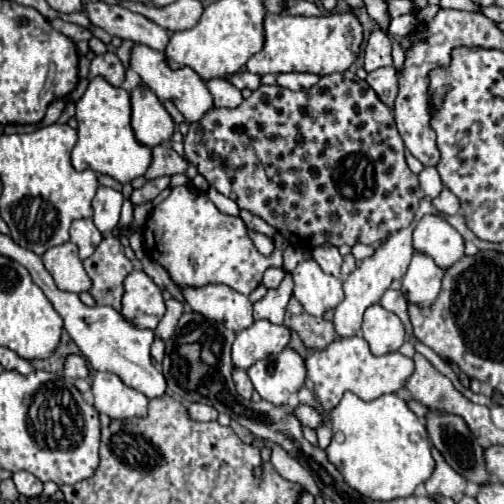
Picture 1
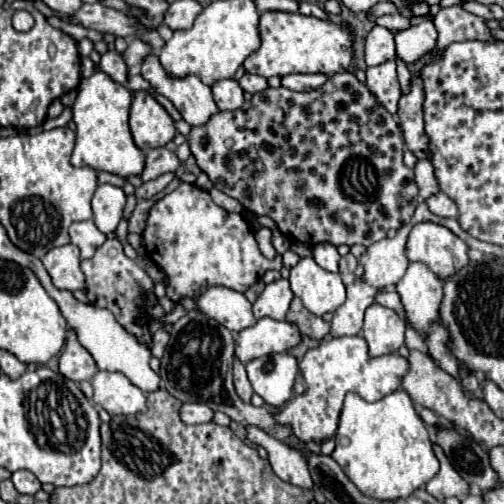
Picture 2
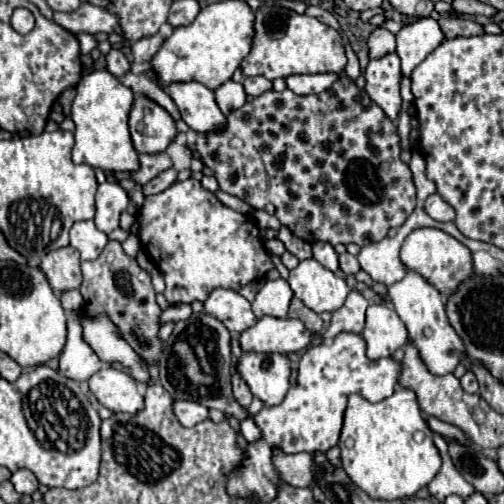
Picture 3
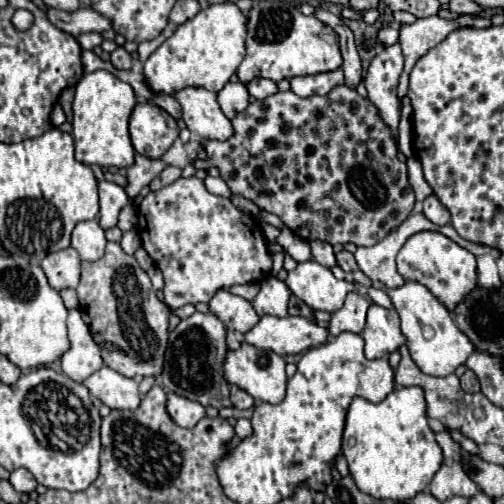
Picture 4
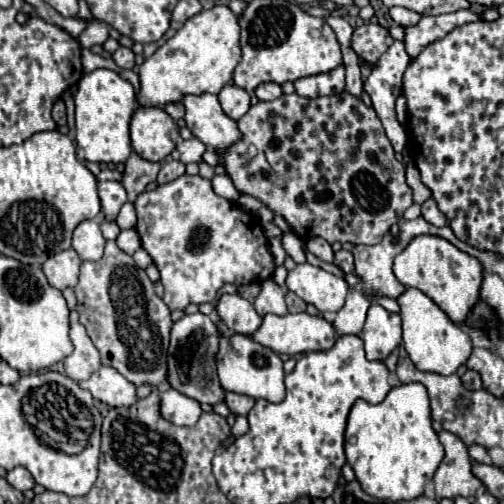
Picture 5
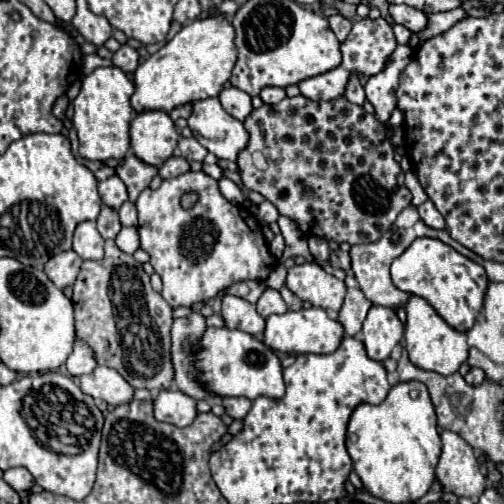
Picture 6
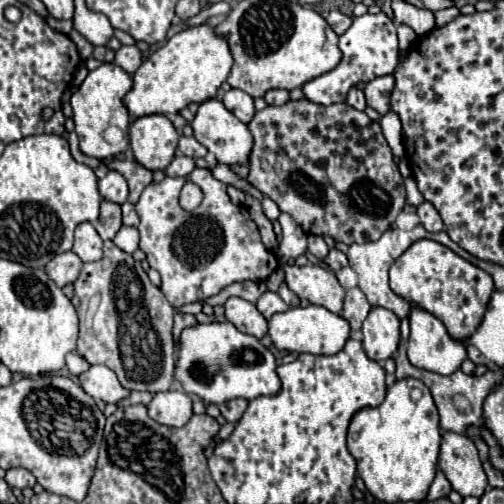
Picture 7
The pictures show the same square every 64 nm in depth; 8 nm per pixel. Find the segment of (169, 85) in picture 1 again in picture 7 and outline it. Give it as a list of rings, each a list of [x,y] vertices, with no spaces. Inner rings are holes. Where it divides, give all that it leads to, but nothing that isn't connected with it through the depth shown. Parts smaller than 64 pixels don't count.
[[[206,100],[206,102],[202,102],[200,108],[198,108],[196,118],[192,120],[192,128],[194,128],[196,140],[210,154],[214,154],[218,162],[230,164],[230,166],[232,164],[248,166],[248,156],[252,154],[252,134],[250,134],[248,126],[242,124],[232,112],[228,112],[220,100]]]

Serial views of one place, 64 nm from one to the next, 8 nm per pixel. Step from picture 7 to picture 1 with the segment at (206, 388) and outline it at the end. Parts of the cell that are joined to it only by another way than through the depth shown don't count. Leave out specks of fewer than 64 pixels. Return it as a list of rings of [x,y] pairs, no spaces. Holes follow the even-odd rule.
[[[284,348],[278,356],[258,360],[248,368],[248,376],[254,390],[268,402],[284,406],[288,398],[304,386],[306,368],[300,354],[292,348]]]

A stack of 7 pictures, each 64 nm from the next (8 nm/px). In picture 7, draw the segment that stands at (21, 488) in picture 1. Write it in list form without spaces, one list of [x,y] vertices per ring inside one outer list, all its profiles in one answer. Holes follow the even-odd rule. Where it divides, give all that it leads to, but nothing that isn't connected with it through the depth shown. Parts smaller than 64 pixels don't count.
[[[10,468],[6,472],[4,480],[10,486],[16,486],[16,488],[26,488],[26,486],[34,486],[36,484],[36,478],[26,468]]]

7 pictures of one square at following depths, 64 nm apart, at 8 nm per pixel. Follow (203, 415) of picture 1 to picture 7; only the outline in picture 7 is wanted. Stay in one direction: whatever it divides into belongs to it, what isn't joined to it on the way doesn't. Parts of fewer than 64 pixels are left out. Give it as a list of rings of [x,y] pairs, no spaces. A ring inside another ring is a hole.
[[[180,390],[158,392],[148,404],[152,420],[164,426],[184,426],[192,416],[192,398]]]

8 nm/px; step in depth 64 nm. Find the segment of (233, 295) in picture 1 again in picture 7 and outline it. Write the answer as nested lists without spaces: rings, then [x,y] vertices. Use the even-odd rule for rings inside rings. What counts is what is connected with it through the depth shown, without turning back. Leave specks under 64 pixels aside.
[[[228,298],[224,308],[226,308],[226,320],[232,322],[240,332],[250,334],[258,340],[268,334],[268,322],[252,302],[244,298]]]

